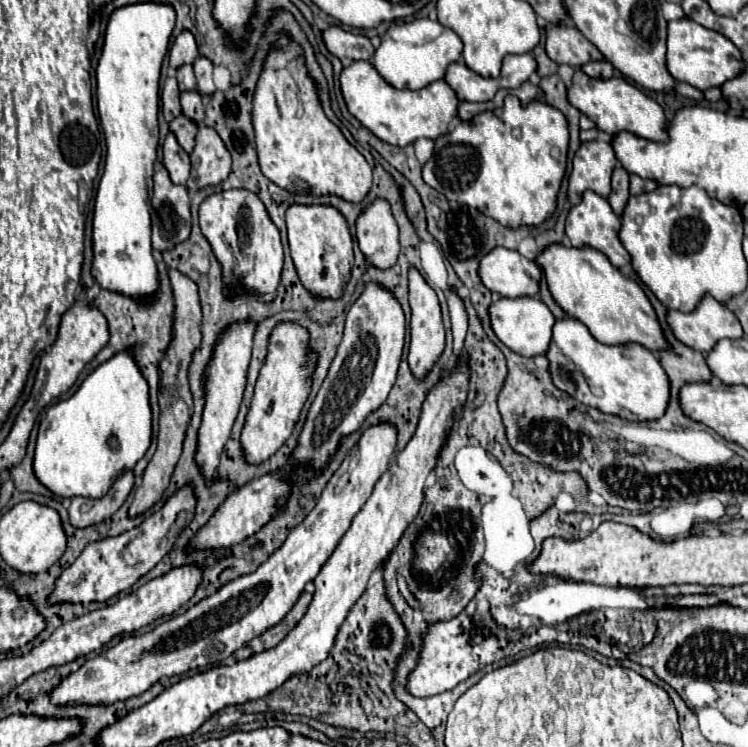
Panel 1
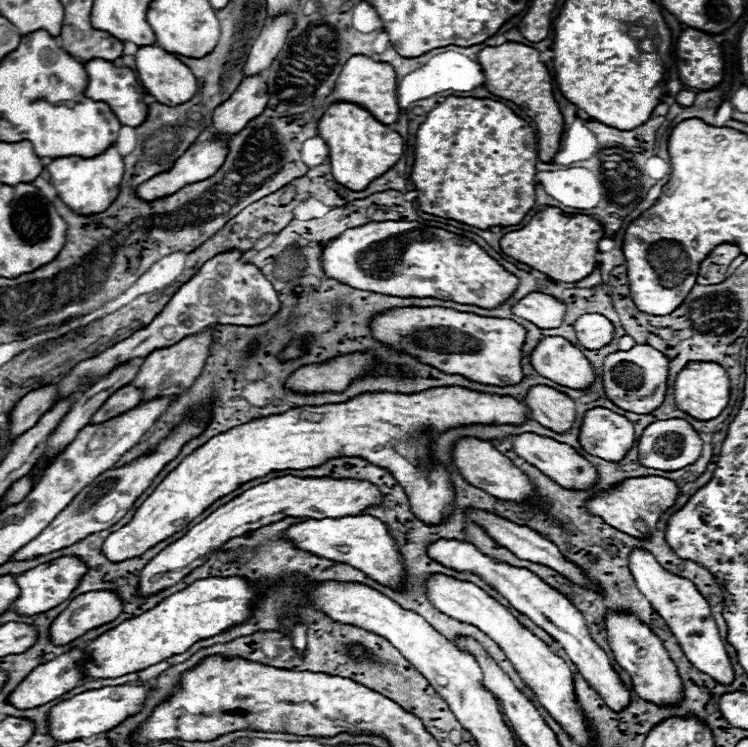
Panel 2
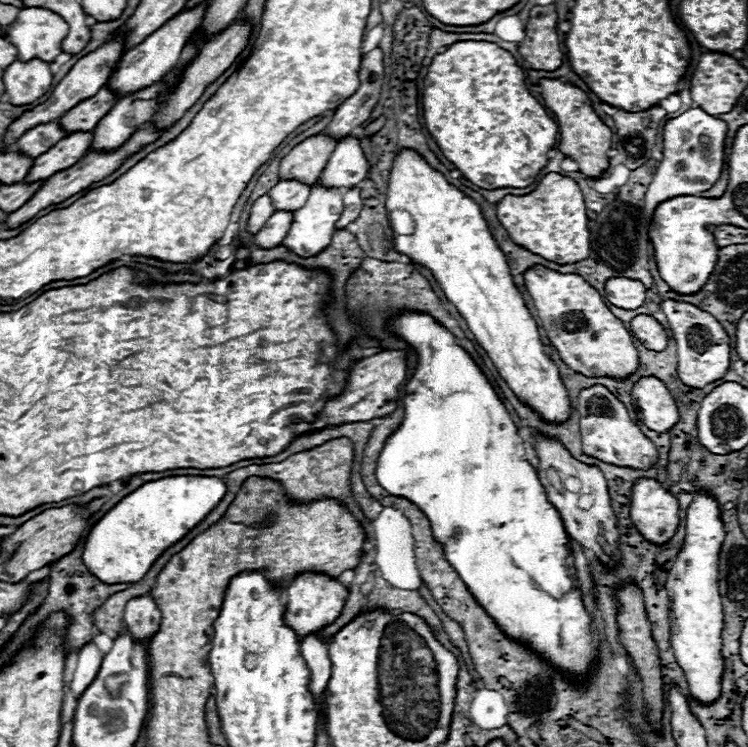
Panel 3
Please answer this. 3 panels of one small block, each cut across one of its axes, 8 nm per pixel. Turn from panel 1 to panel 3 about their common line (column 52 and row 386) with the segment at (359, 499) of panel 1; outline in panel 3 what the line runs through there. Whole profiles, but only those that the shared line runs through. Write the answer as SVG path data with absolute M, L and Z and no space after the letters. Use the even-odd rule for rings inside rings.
M664 300L660 308L666 314L676 340L678 378L692 388L704 388L706 384L720 380L730 368L730 338L724 332L722 324L714 316L708 316L708 312L686 302Z

